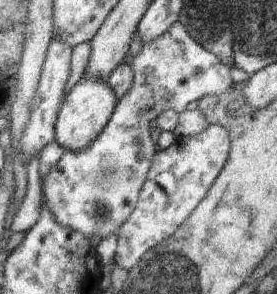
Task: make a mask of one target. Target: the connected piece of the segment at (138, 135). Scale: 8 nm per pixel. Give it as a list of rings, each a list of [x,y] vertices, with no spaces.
[[[176,21],[159,37],[144,43],[140,54],[132,58],[129,64],[133,72],[133,83],[130,90],[117,101],[110,122],[100,136],[81,151],[65,149],[57,165],[43,176],[43,202],[55,216],[55,220],[63,227],[82,233],[91,238],[94,233],[102,234],[102,239],[109,234],[117,234],[117,230],[127,220],[145,184],[157,147],[150,135],[150,122],[157,120],[165,110],[172,109],[180,114],[194,100],[206,95],[219,95],[231,88],[233,82],[228,68],[217,56],[202,48],[186,29]]]

